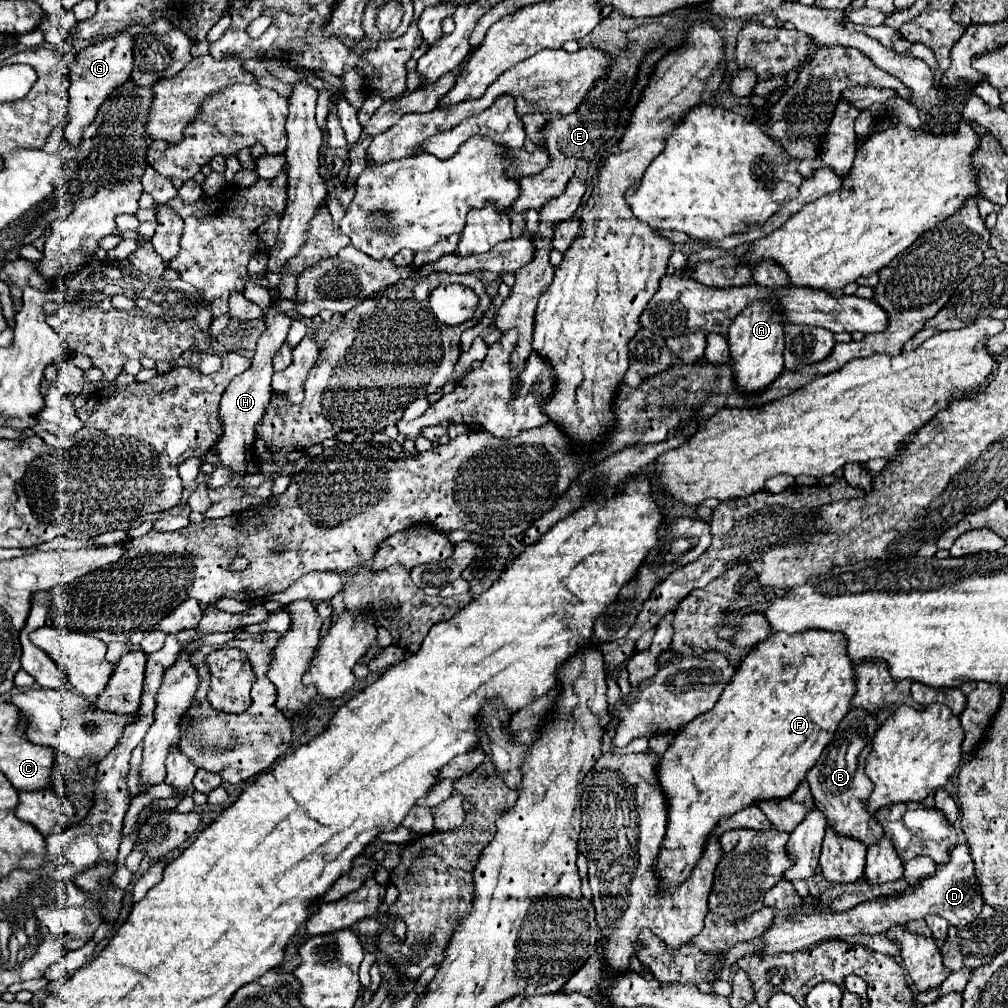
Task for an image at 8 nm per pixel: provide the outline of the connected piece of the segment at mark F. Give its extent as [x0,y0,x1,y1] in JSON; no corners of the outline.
[658,630,854,884]

